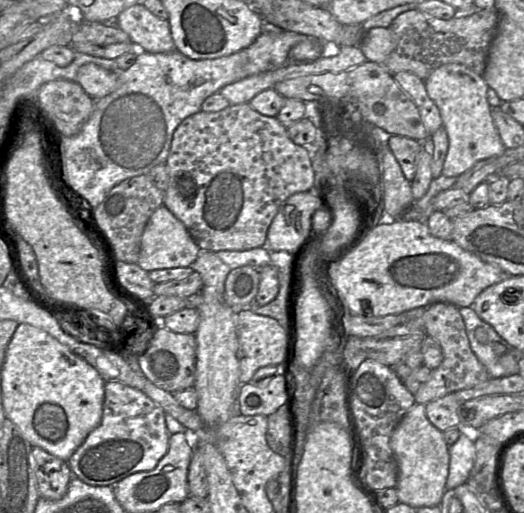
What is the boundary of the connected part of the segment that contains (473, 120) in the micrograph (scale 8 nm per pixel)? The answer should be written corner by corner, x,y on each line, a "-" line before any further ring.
449,63
433,70
424,84
428,96
439,109
448,136
448,151
442,175
458,177
479,161
505,152
507,148
499,137
492,119
493,108
487,100
489,87
481,75
462,64

